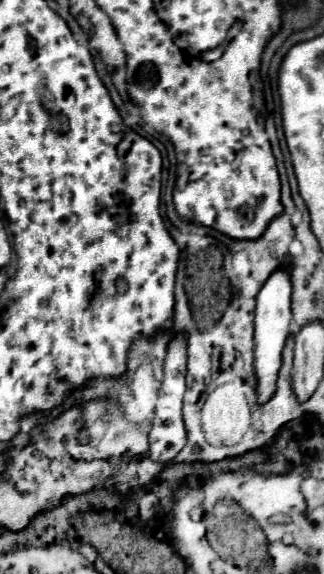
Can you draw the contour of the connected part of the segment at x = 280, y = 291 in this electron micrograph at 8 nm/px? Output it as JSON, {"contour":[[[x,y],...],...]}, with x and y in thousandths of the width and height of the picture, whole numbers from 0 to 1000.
{"contour":[[[855,470],[836,477],[836,484],[818,491],[818,498],[793,512],[793,533],[787,533],[787,655],[793,655],[793,704],[818,704],[836,697],[849,676],[855,676],[855,655],[867,641],[867,617],[880,606],[886,589],[898,585],[898,484],[892,470]]]}

